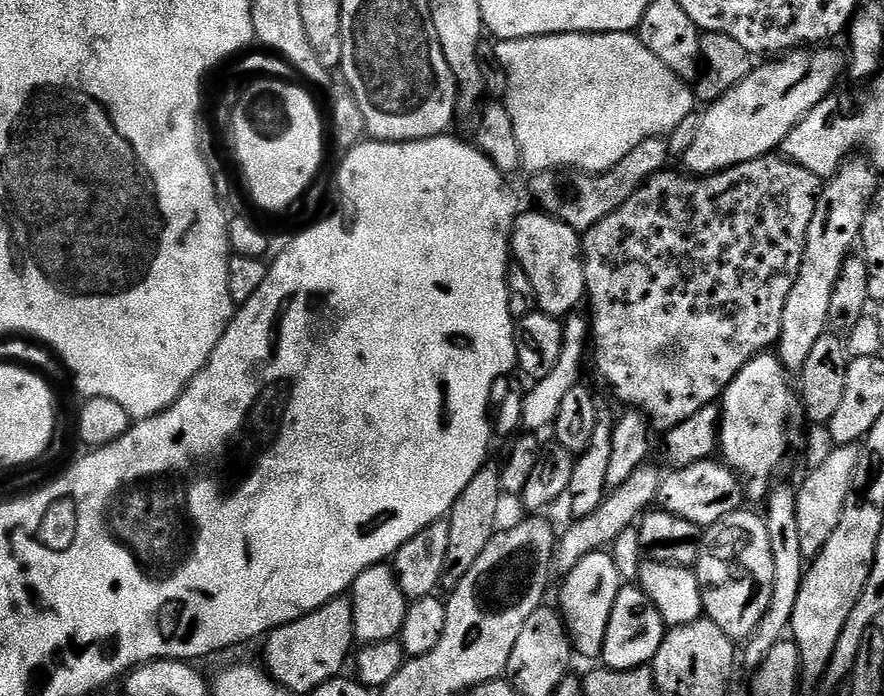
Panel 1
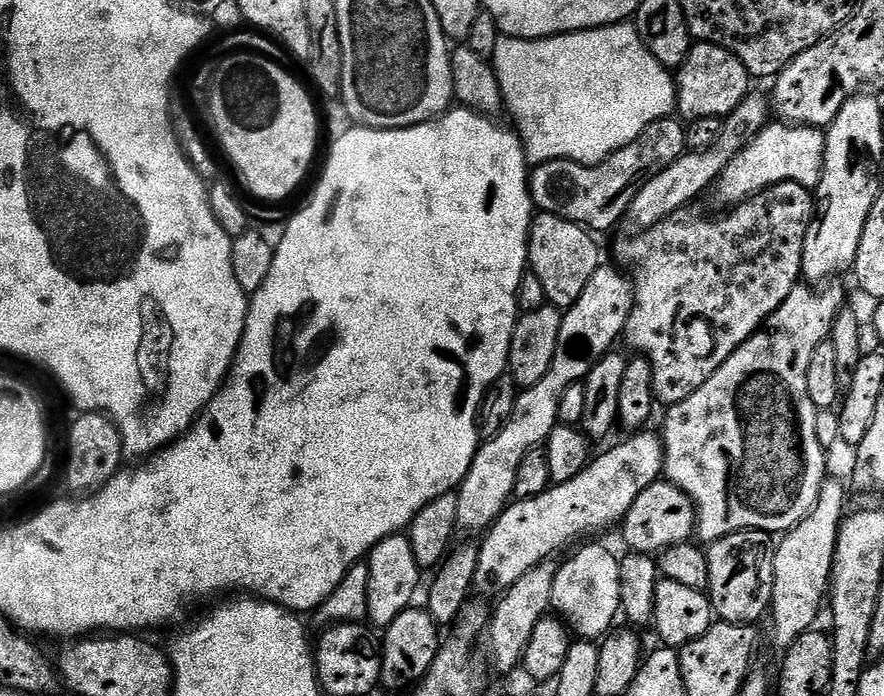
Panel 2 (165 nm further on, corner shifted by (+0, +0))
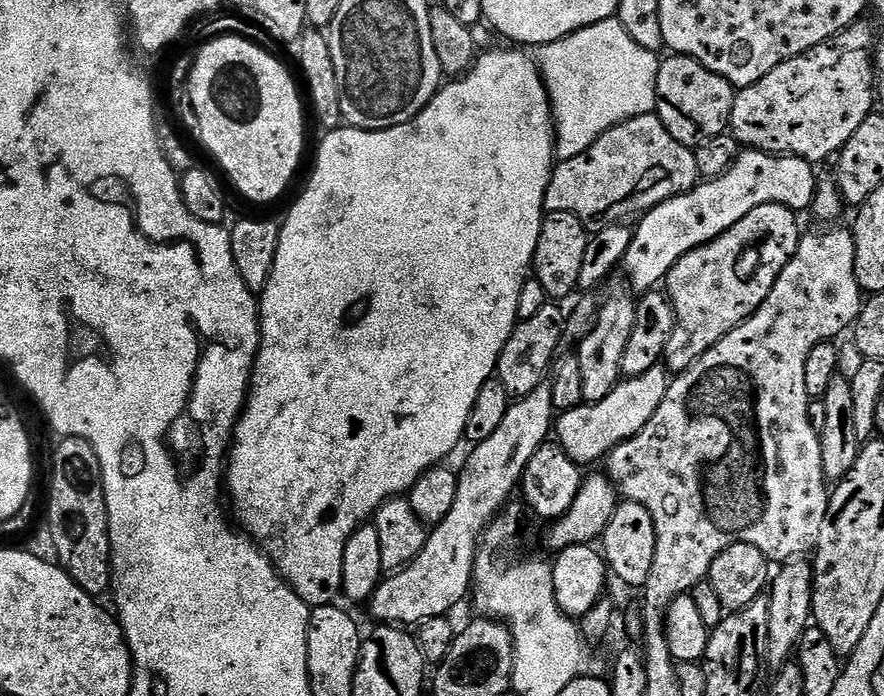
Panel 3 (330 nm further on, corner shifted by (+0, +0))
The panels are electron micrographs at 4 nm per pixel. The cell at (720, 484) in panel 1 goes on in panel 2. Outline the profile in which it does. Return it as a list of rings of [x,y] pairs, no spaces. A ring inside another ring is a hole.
[[[657,482],[646,486],[624,515],[624,544],[628,552],[640,552],[643,556],[655,557],[676,544],[691,541],[696,528],[696,508],[684,492],[667,482]]]

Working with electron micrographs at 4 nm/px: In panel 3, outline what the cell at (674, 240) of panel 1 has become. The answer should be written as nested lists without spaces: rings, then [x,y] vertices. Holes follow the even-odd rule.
[[[781,204],[758,206],[738,222],[738,226],[730,226],[726,234],[714,238],[714,242],[703,244],[698,250],[690,250],[668,271],[666,291],[672,299],[672,309],[676,315],[676,329],[666,346],[663,359],[673,373],[679,374],[691,366],[706,350],[710,350],[726,334],[730,334],[746,318],[750,318],[766,302],[766,294],[774,290],[774,282],[778,282],[778,274],[790,262],[794,250],[800,244],[802,227],[797,213]]]

